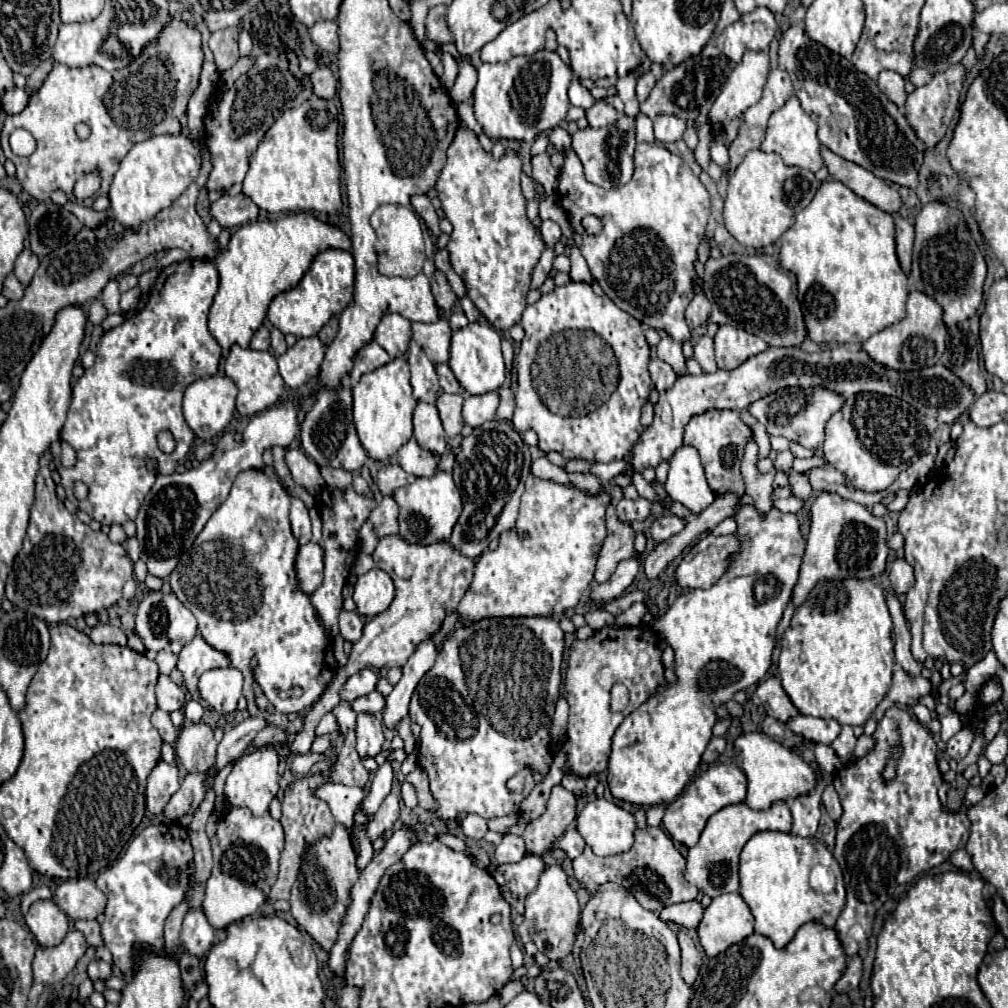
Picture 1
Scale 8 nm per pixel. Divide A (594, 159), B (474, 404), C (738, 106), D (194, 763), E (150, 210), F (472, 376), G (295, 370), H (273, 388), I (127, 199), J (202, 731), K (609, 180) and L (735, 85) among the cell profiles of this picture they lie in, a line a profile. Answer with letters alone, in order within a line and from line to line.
A K
B
C L
D J
E I
F
G
H

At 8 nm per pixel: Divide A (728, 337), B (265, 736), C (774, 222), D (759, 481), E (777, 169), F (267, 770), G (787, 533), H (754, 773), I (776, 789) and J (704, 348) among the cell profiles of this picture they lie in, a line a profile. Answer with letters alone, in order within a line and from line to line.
A
B
C E
D
F
G
H I
J

